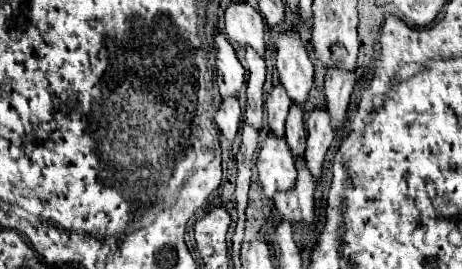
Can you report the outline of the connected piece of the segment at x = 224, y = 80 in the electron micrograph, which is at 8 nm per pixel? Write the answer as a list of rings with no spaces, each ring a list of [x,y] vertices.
[[[216,34],[216,66],[218,66],[218,86],[222,98],[238,98],[244,86],[244,68],[236,58],[232,44],[222,36]]]

